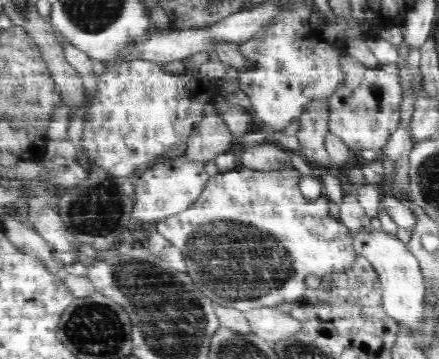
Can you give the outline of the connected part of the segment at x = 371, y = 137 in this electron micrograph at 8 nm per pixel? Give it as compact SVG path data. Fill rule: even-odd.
M345 56L339 62L339 68L343 71L343 82L337 85L335 92L328 98L329 132L338 136L353 152L363 149L380 152L387 144L389 137L397 130L400 123L400 104L403 89L396 73L388 73L379 66L368 67L351 56Z

